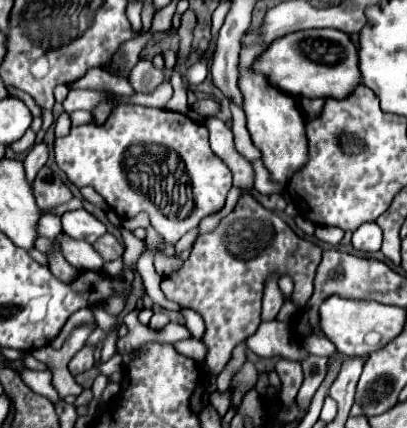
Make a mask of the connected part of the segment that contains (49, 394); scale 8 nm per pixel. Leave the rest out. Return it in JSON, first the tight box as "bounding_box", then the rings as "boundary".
{"bounding_box":[19,369,59,405],"boundary":[[[23,369],[23,371],[19,371],[19,375],[35,393],[47,397],[53,405],[57,405],[59,395],[57,395],[57,389],[51,383],[49,371],[29,371],[29,369]]]}

